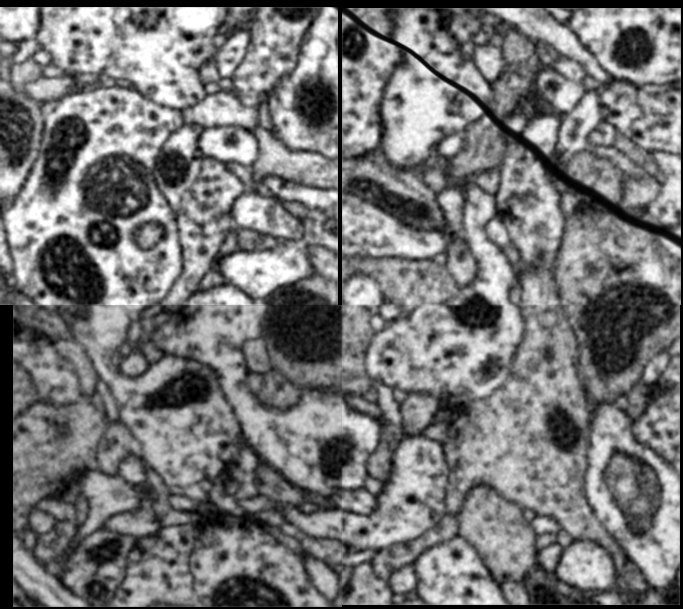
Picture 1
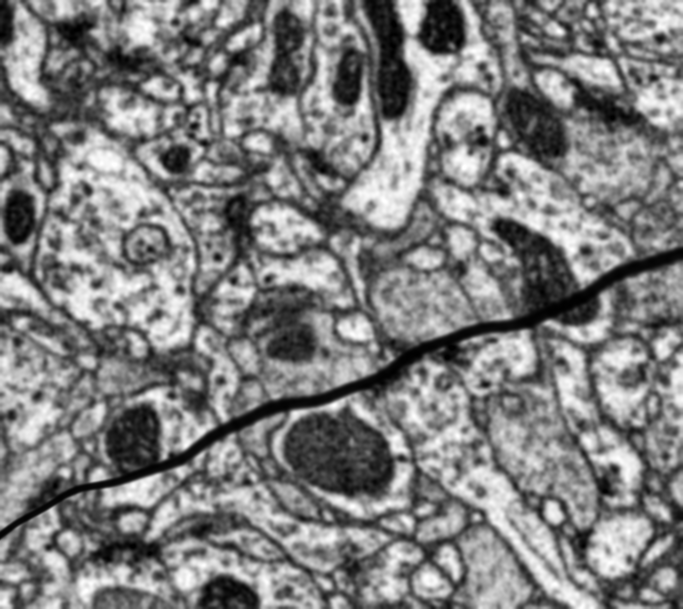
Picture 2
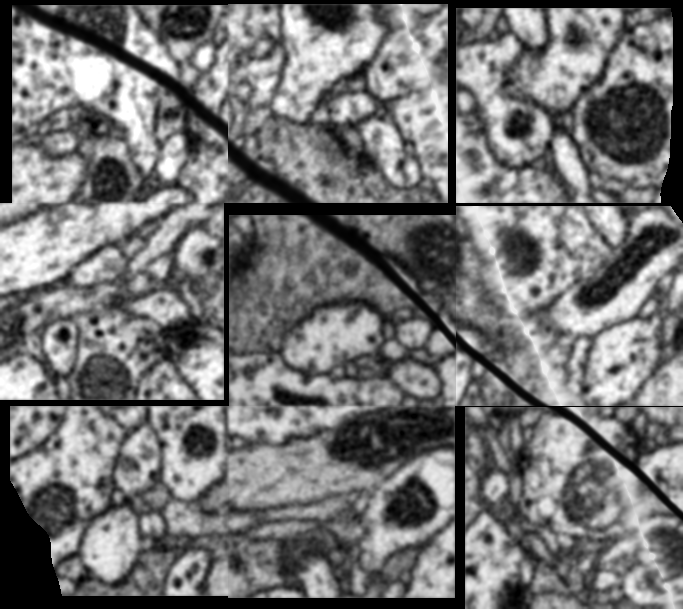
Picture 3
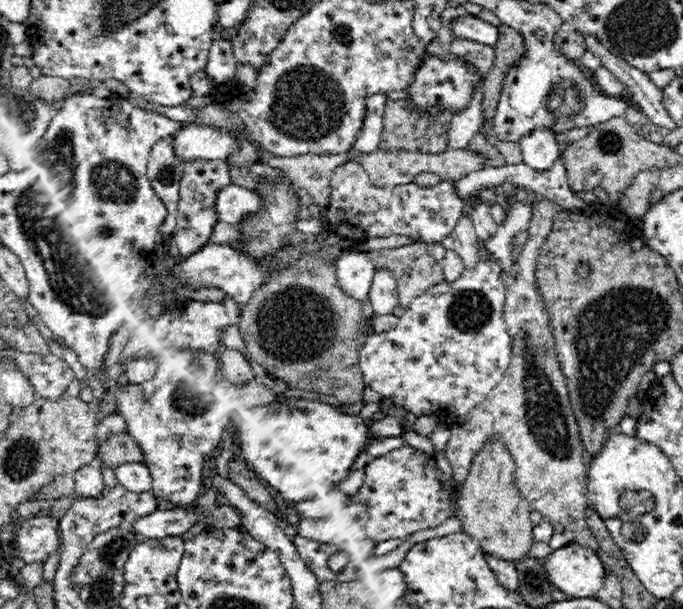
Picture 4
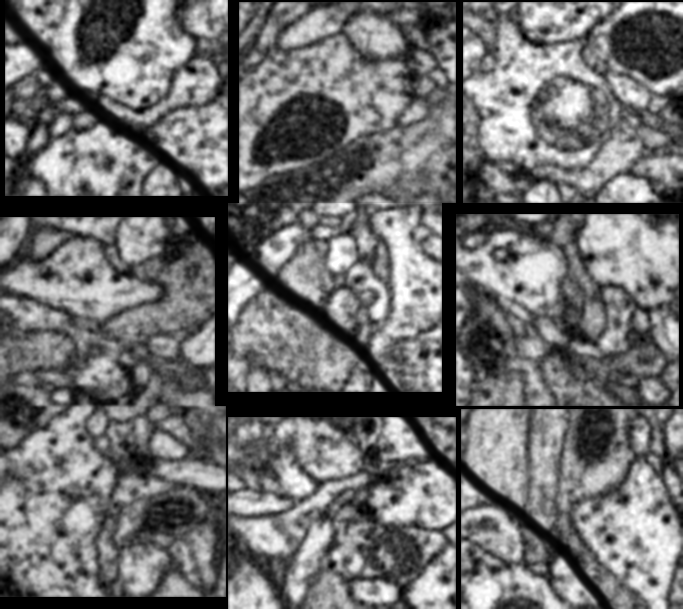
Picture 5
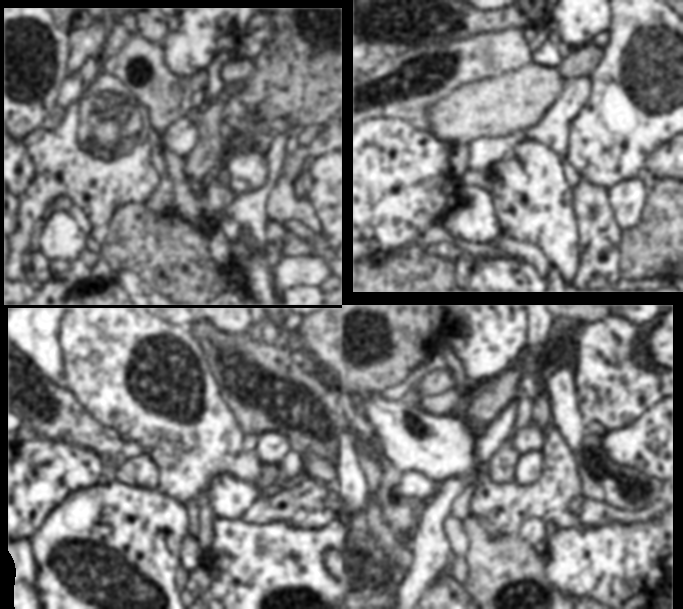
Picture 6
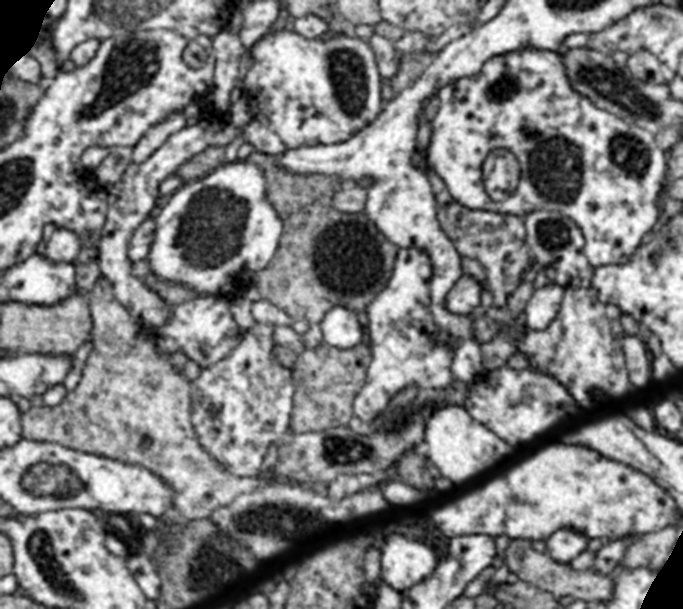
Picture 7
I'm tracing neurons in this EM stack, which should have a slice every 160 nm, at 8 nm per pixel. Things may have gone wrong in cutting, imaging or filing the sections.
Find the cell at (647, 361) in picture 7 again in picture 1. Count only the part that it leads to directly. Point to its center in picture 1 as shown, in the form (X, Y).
(231, 54)

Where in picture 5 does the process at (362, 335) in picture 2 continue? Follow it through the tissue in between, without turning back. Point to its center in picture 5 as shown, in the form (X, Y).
(343, 252)

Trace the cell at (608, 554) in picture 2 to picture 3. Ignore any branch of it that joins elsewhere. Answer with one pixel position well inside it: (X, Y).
(109, 548)

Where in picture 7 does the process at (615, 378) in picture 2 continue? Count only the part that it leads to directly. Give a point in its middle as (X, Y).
(121, 525)

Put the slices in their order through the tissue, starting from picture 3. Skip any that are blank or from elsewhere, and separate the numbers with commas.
3, 5, 6, 4, 1, 7, 2

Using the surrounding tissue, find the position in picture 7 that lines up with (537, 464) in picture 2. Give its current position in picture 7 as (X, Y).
(106, 413)

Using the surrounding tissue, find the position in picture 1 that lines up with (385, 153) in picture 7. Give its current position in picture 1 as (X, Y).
(197, 340)

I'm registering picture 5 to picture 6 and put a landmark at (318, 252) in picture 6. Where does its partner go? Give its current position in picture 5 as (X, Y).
(382, 284)

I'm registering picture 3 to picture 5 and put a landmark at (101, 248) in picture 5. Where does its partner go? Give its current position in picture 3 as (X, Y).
(352, 81)

